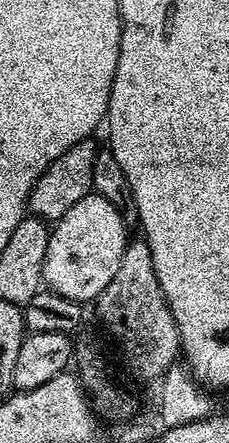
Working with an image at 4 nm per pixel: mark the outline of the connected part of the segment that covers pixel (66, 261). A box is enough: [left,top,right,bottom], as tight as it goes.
[41,192,127,302]

